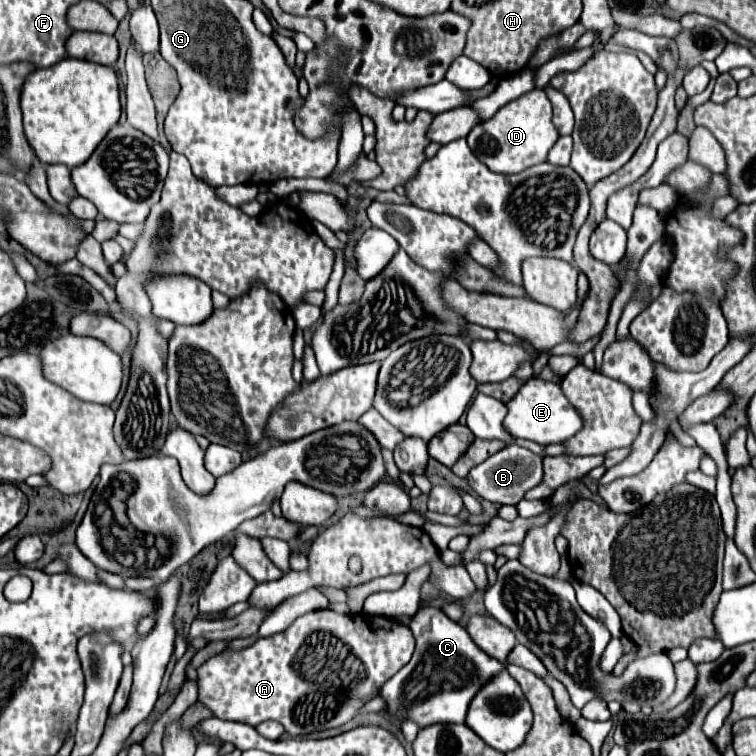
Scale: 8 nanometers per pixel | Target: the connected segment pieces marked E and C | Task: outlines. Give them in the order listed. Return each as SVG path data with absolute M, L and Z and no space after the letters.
M540 377L528 379L528 383L522 385L520 391L506 403L506 407L508 415L504 417L504 429L514 439L528 439L540 445L550 445L550 443L562 443L564 439L572 437L576 431L582 429L582 417L568 403L560 385L544 381Z
M432 603L422 605L412 615L410 629L416 639L416 651L410 663L378 691L386 701L386 711L398 723L410 719L420 729L432 723L464 723L472 697L490 677L506 669L506 665L476 647L468 631Z

